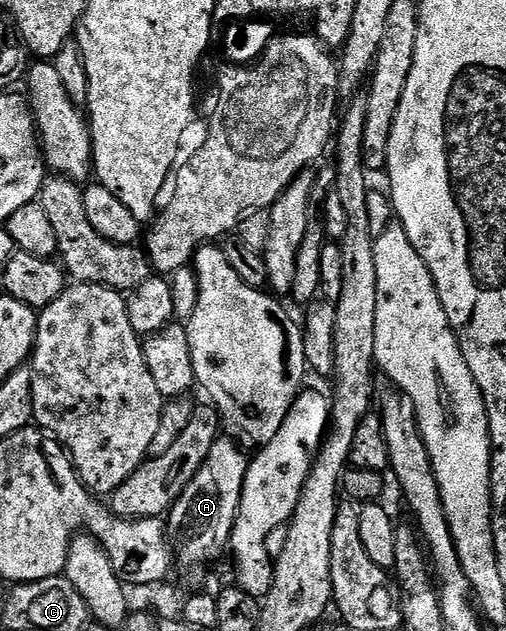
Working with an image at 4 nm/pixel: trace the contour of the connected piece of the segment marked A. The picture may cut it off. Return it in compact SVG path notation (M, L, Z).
M218 439L200 470L196 470L192 482L188 482L188 486L170 509L168 528L172 533L172 556L177 567L179 564L188 575L196 575L205 564L220 559L222 552L224 556L227 551L238 517L247 463L247 453L238 441Z

